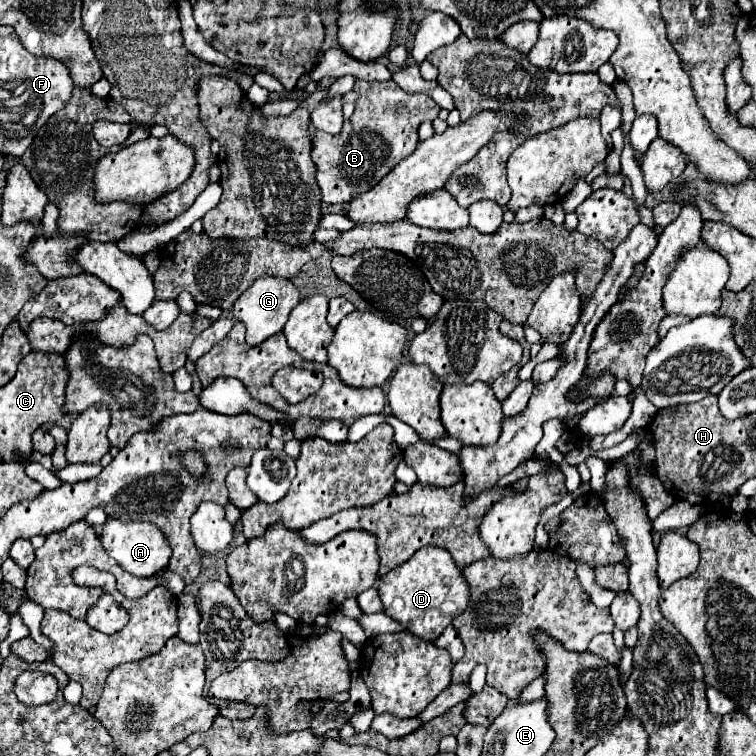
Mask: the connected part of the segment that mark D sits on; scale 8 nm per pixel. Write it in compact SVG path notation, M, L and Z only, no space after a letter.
M421 547L409 561L381 577L377 591L385 613L425 641L435 641L443 629L469 607L471 597L463 571L453 563L451 553L441 547Z

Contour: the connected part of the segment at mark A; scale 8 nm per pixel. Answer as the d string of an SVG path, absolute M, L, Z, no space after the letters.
M109 519L101 533L101 543L109 557L113 557L127 573L137 577L151 577L167 567L171 557L171 547L163 535L163 531L157 525L151 525L149 521L119 521Z

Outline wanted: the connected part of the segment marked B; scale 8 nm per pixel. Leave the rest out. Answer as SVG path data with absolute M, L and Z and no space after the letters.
M357 81L359 99L355 113L343 123L339 135L317 131L313 137L313 163L317 167L317 185L321 199L329 205L345 205L357 193L371 189L381 181L403 157L417 149L417 129L423 121L433 121L439 107L425 93L405 93L395 81Z

